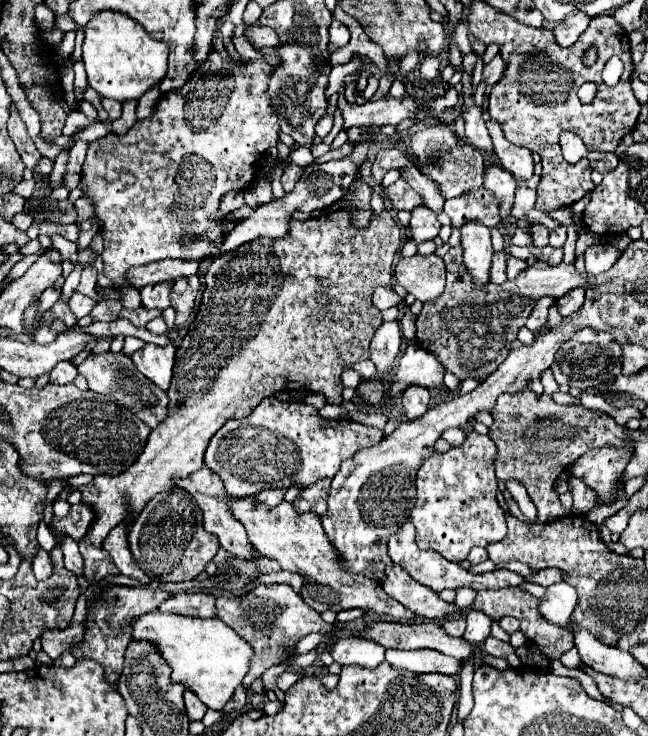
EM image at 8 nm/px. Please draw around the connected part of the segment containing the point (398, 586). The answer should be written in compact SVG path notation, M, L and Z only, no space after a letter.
M396 564L386 568L386 580L382 582L382 588L404 608L424 618L442 618L446 614L458 612L454 604L446 604L442 598L438 598L436 592L412 580L410 574Z

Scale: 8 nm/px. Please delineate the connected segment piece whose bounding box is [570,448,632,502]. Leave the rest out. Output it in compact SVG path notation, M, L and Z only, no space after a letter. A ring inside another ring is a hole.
M594 448L582 454L576 464L572 464L572 474L582 478L590 488L598 492L600 500L610 500L614 486L622 476L632 452L622 448Z

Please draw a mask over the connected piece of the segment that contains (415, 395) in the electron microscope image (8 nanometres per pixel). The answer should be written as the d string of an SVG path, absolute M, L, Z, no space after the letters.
M410 386L404 390L402 394L402 404L406 410L406 416L410 420L422 416L428 410L428 402L430 402L430 392L426 388L418 388L418 386Z

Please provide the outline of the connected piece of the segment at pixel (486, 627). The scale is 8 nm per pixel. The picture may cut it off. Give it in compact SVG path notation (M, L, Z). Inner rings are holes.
M468 610L466 612L466 632L464 632L464 640L468 640L470 644L480 644L482 640L486 640L490 636L490 624L492 620L478 610Z

